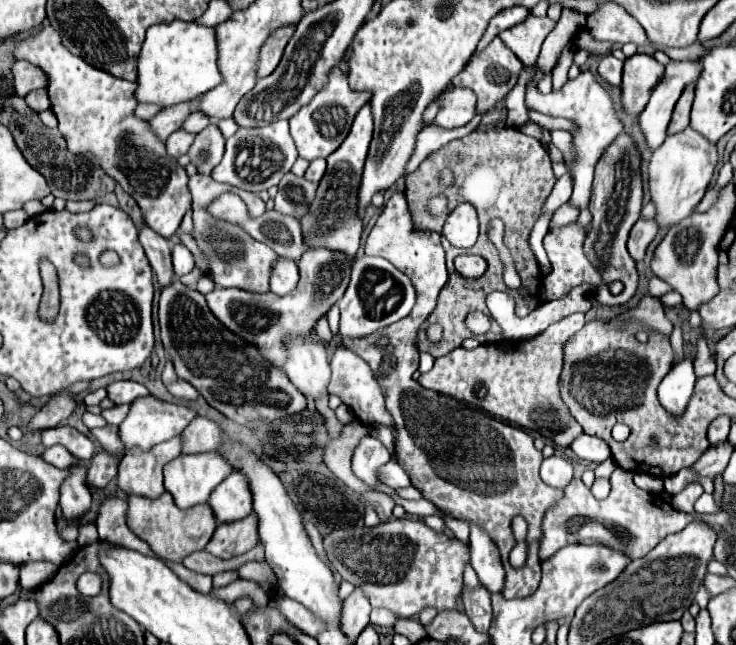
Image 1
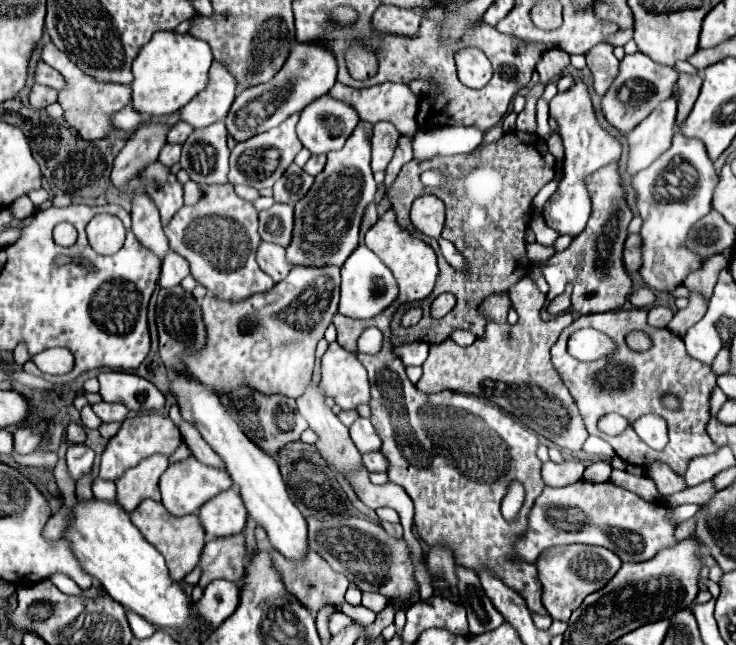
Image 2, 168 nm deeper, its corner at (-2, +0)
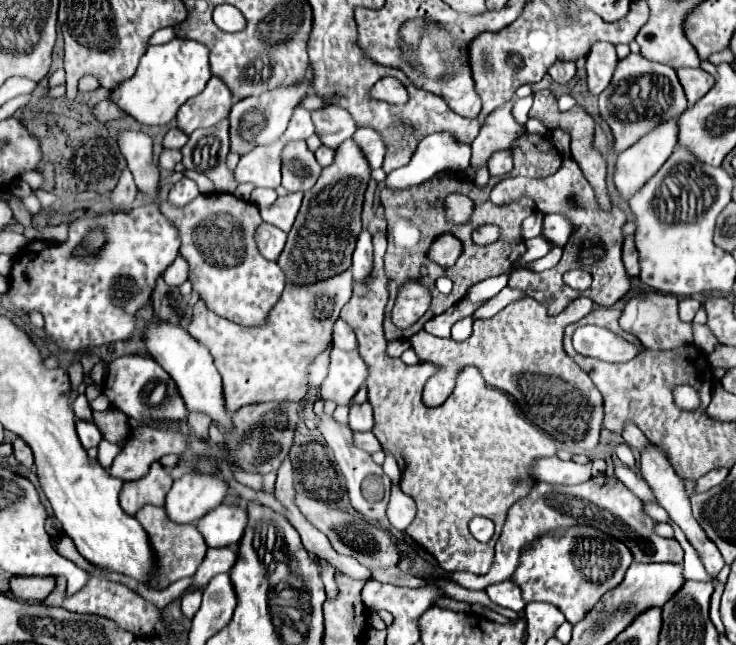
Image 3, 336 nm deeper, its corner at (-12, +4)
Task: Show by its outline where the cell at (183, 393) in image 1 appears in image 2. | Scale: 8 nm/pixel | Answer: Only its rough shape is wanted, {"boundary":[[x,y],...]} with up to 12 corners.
{"boundary":[[186,420],[180,432],[192,456],[202,464],[224,468],[198,428]]}

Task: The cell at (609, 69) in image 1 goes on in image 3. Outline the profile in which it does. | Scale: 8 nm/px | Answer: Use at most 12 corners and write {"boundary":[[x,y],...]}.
{"boundary":[[596,42],[586,56],[586,80],[600,94],[618,64],[614,44]]}

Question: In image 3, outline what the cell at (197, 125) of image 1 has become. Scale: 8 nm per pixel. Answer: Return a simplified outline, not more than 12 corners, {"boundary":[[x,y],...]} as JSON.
{"boundary":[[178,128],[164,136],[164,148],[180,150],[188,136]]}

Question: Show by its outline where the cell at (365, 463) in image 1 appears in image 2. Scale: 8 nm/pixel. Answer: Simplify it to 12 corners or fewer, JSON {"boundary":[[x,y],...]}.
{"boundary":[[368,418],[350,426],[350,438],[360,454],[382,446]]}

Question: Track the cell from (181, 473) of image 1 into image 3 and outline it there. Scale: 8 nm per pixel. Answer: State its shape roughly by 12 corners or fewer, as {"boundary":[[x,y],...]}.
{"boundary":[[188,472],[166,494],[166,514],[194,524],[220,506],[228,486]]}

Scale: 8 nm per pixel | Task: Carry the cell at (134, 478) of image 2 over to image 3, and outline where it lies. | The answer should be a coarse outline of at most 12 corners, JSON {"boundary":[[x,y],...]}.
{"boundary":[[154,462],[140,482],[124,482],[120,506],[134,516],[142,506],[162,506],[172,486]]}

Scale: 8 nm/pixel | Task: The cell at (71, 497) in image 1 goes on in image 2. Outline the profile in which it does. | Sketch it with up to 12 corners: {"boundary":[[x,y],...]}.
{"boundary":[[84,444],[70,446],[66,464],[72,480],[92,470],[94,452]]}

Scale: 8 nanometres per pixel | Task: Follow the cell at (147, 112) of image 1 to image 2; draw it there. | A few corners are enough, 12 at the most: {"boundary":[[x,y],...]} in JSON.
{"boundary":[[126,106],[114,114],[116,130],[134,130],[144,116]]}

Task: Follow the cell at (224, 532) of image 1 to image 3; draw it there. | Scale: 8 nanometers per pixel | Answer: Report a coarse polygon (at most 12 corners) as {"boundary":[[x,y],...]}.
{"boundary":[[208,548],[192,576],[192,588],[204,588],[216,574],[228,572],[236,550]]}

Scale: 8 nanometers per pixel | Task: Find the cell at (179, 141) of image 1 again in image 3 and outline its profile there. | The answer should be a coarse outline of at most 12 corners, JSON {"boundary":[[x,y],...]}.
{"boundary":[[164,150],[160,168],[174,170],[180,162],[180,150]]}

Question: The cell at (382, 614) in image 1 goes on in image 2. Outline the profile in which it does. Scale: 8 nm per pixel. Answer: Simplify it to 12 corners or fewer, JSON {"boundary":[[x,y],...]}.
{"boundary":[[370,592],[362,596],[362,606],[374,614],[388,606],[388,600]]}

